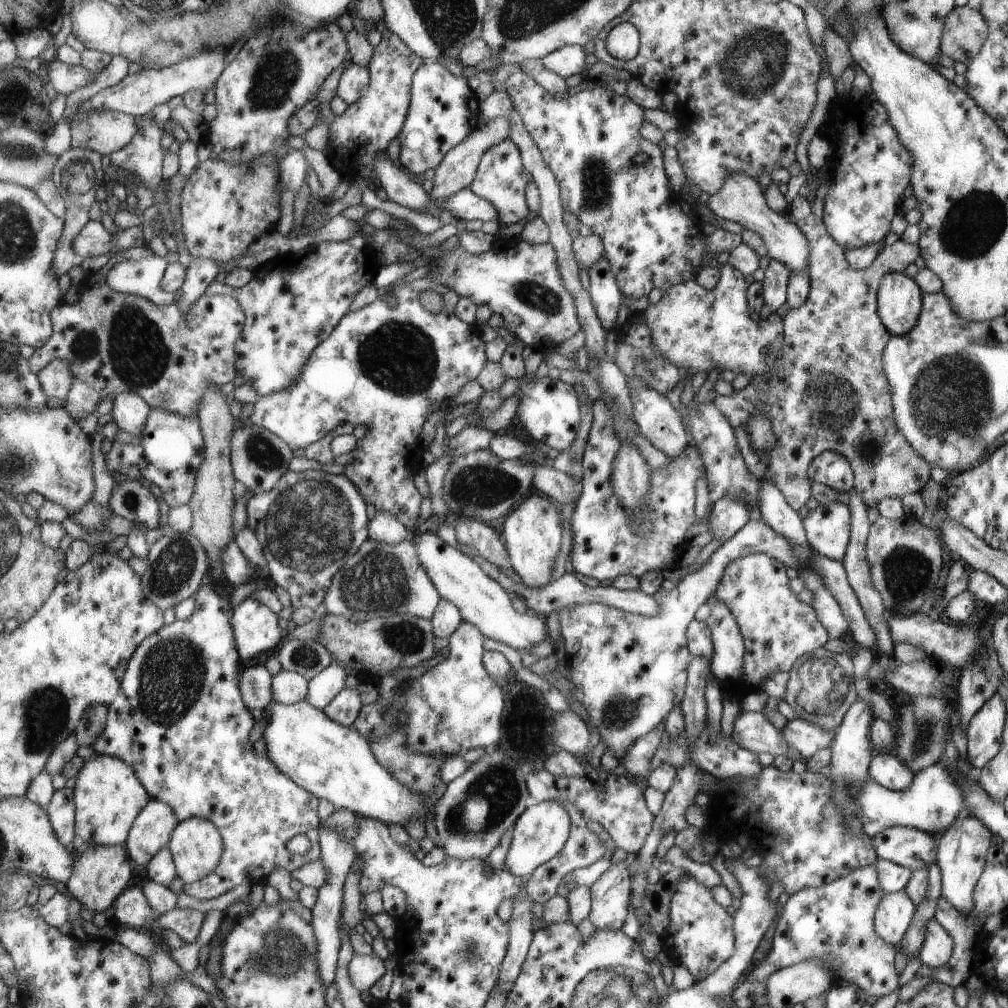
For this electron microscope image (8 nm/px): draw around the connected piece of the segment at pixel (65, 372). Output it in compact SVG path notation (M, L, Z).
M63 360L51 362L46 369L38 373L38 378L49 399L66 401L74 386L73 372L69 362Z

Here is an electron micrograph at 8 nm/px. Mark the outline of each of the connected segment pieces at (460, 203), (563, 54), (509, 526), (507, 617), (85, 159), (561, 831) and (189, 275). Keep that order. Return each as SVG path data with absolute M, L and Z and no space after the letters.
M467 188L459 190L445 204L441 204L439 211L442 210L449 210L454 220L480 220L483 223L497 218L495 206Z
M566 45L543 56L541 62L548 72L553 72L566 79L582 72L585 68L584 58L587 52L587 48L582 48L579 45Z
M530 494L509 512L509 516L501 524L501 538L511 568L527 588L543 588L543 584L549 584L553 560L559 550L559 540L562 540L559 538L562 536L561 518L556 505L539 494Z
M426 529L417 530L414 533L413 544L415 544L415 552L417 552L417 560L421 562L421 566L425 570L429 580L437 590L440 599L451 602L461 616L462 621L473 624L484 639L491 639L523 653L528 652L530 648L537 645L545 639L545 624L543 620L539 620L537 616L529 614L529 612L515 612L513 604L510 602L510 594L503 590L503 586L499 586L499 582L495 582L490 575L487 575L481 567L478 566L474 558L463 555L457 548L451 548L449 544L445 544L435 532Z
M71 146L57 160L52 180L57 184L61 195L65 198L67 208L65 229L63 230L62 240L59 242L53 266L53 272L55 272L57 280L63 274L67 274L73 266L81 266L82 259L73 250L73 240L75 240L75 236L91 221L91 218L89 218L89 210L91 210L93 202L95 202L95 194L97 194L97 190L101 188L101 185L105 185L106 170L103 170L101 157L102 155L99 152Z
M543 800L534 802L522 813L513 826L512 842L506 856L505 870L513 876L527 878L537 866L547 863L565 844L568 838L570 819L563 804L557 800Z
M191 256L183 284L174 294L175 304L182 313L187 313L194 301L205 293L207 286L214 281L221 268L211 260Z

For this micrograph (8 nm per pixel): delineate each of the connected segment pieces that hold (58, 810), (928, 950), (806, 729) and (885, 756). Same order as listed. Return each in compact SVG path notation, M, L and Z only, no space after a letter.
M65 787L56 790L46 810L61 842L65 846L77 843L75 790Z
M931 918L925 926L925 938L918 953L919 961L932 970L941 968L951 956L952 946L951 936Z
M794 719L788 721L779 734L783 734L783 740L791 746L791 750L810 758L817 750L831 746L835 731L823 730L823 726L804 719Z
M874 752L869 765L870 778L887 790L907 790L913 784L915 773L898 760L892 752Z

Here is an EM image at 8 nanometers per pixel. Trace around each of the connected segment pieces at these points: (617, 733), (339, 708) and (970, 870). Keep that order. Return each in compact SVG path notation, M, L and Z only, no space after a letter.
M754 517L744 526L739 528L729 540L721 543L708 558L705 564L692 574L683 577L673 590L659 588L651 598L658 605L659 612L652 617L609 607L599 603L587 603L574 605L573 608L557 611L559 625L561 626L561 638L565 649L565 662L569 668L568 681L573 684L570 692L571 700L579 702L589 716L589 722L597 728L600 740L605 742L607 749L613 752L618 760L623 752L640 737L650 732L663 722L664 718L676 705L682 702L686 689L686 667L690 665L692 655L686 648L686 627L694 621L695 611L711 596L717 588L717 584L723 575L723 568L741 556L752 553L764 553L777 560L786 568L799 568L799 560L795 556L793 544L779 536L773 528L769 528L765 522Z
M355 686L343 688L323 709L322 712L339 726L349 727L361 709L359 692Z
M967 816L954 822L945 829L939 838L935 852L936 864L940 871L940 896L951 906L954 915L969 915L973 910L973 893L978 878L986 865L986 854L990 849L992 834L975 816Z

